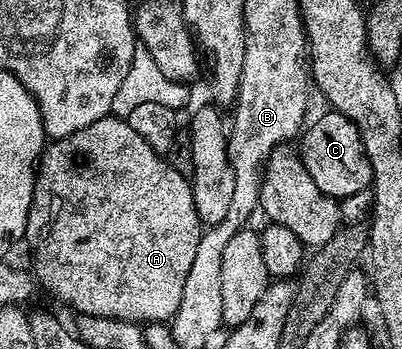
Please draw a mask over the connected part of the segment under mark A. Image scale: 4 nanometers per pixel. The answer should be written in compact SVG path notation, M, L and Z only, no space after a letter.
M108 115L97 119L89 127L77 131L68 137L52 140L43 150L39 159L35 175L35 190L27 216L26 244L31 244L31 257L35 260L35 273L39 281L55 297L60 297L67 305L72 305L79 315L93 315L94 317L108 317L118 321L148 321L170 322L181 304L184 294L185 281L189 276L189 269L196 258L197 245L201 234L201 222L197 215L197 207L193 203L191 181L182 177L174 170L166 156L153 151L133 127L122 117Z

